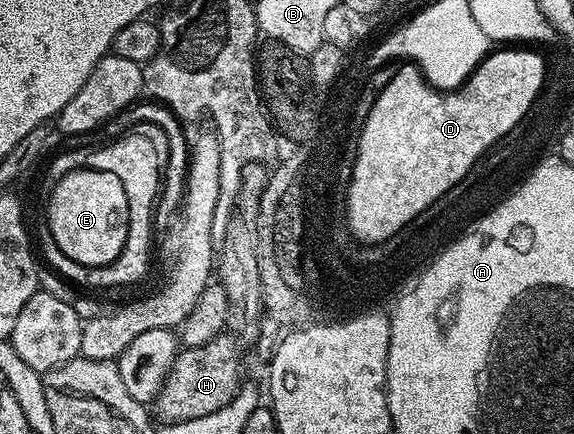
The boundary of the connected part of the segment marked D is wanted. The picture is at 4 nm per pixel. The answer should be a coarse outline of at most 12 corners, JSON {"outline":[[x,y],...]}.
{"outline":[[495,49],[463,86],[399,65],[358,134],[344,198],[386,238],[474,169],[542,78]]}

